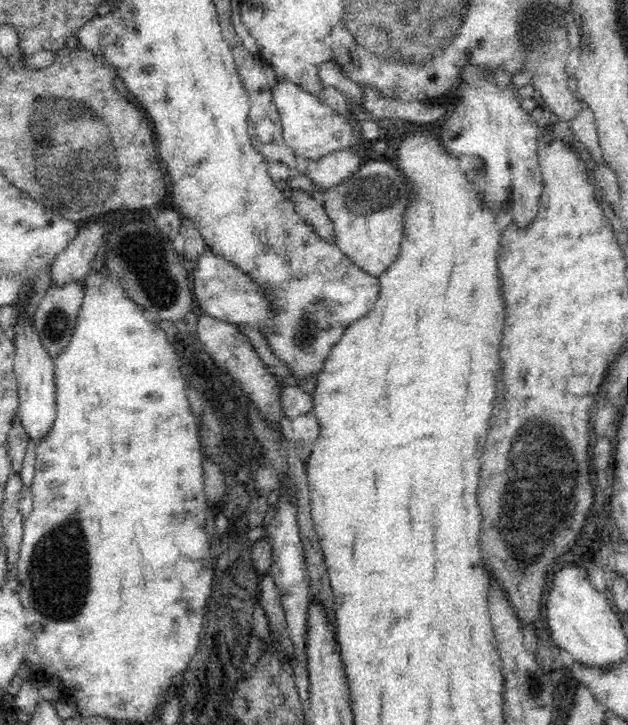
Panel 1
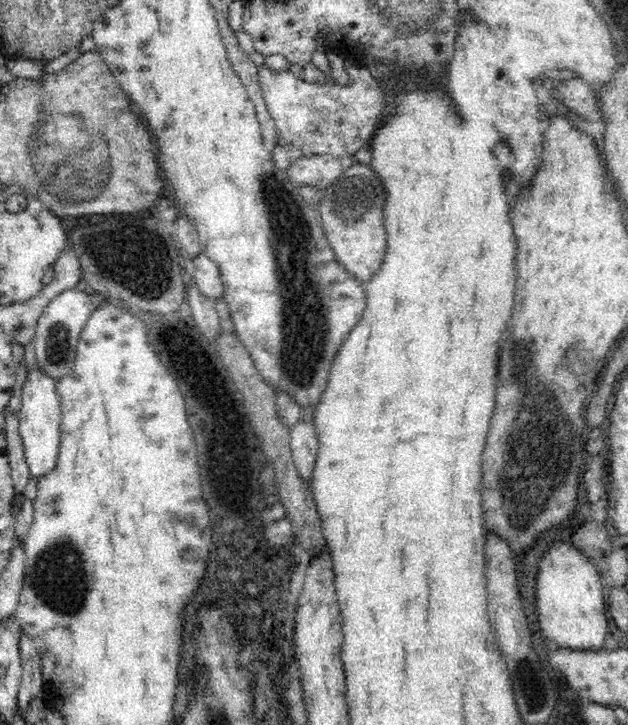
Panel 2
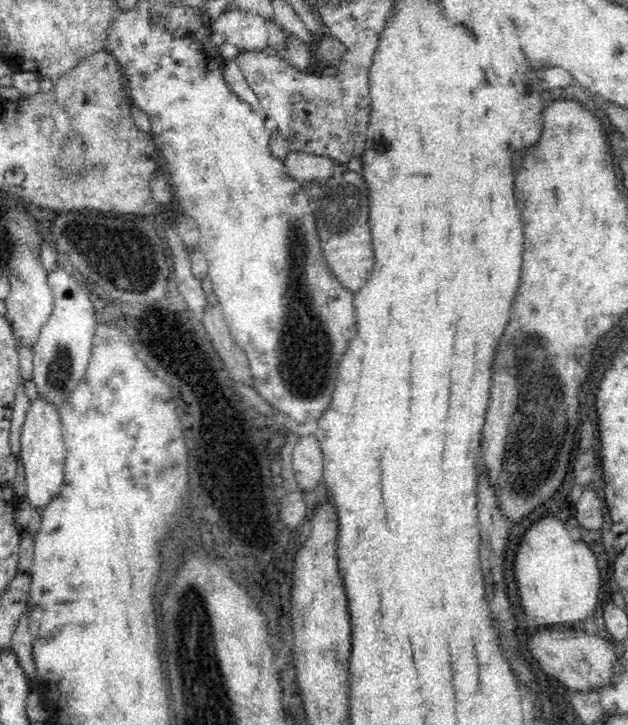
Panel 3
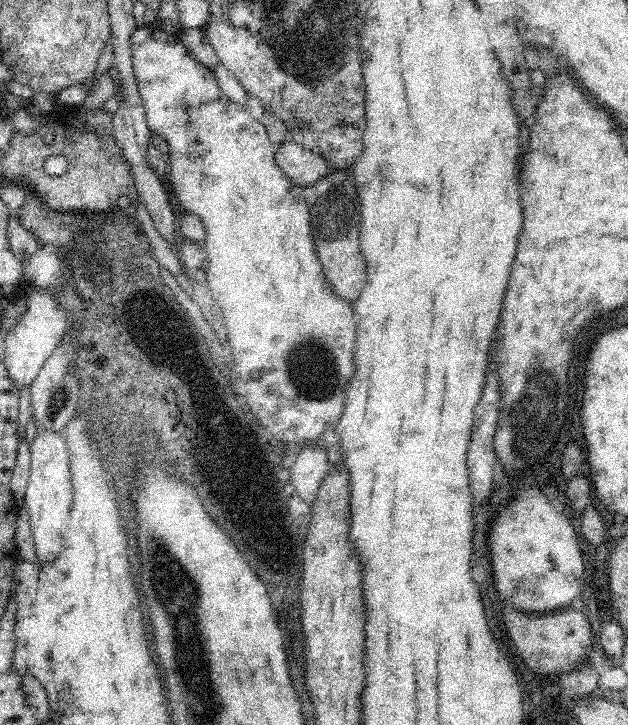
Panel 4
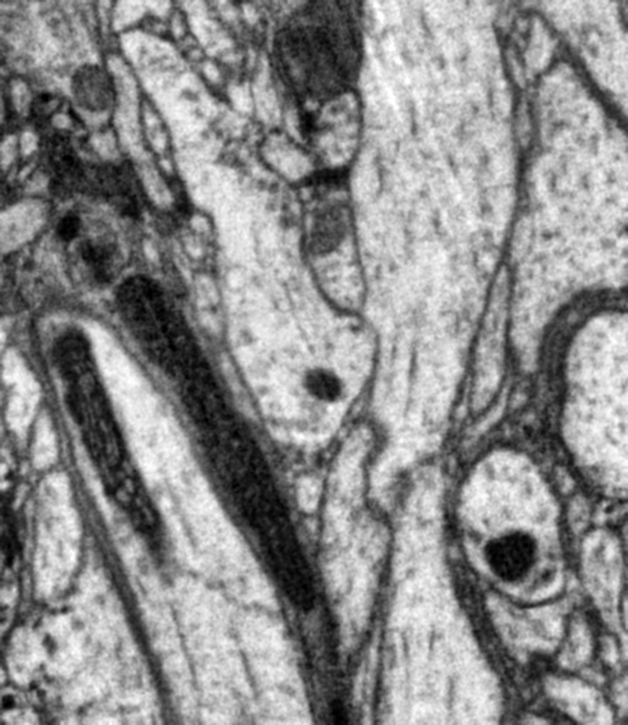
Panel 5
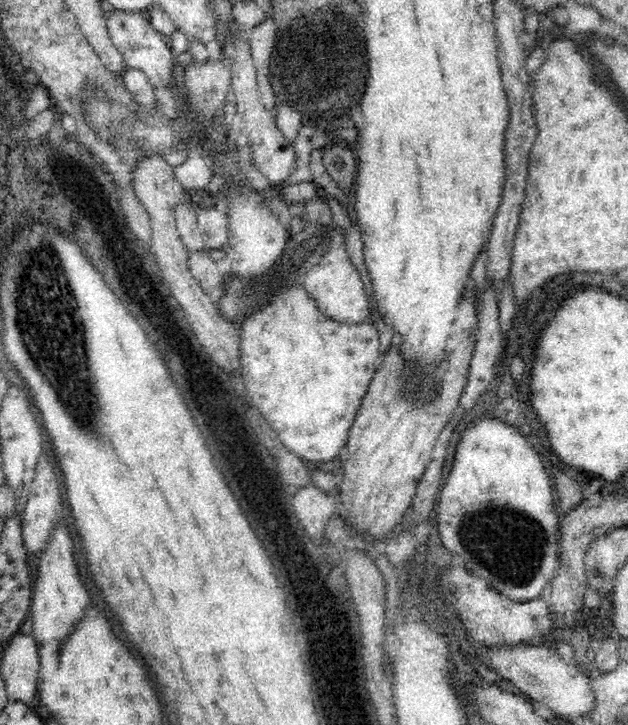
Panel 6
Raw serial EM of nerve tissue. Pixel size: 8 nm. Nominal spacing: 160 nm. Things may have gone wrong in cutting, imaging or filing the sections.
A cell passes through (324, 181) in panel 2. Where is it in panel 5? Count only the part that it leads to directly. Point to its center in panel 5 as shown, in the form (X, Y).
(296, 165)

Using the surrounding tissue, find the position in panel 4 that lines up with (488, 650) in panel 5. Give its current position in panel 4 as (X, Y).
(488, 650)

